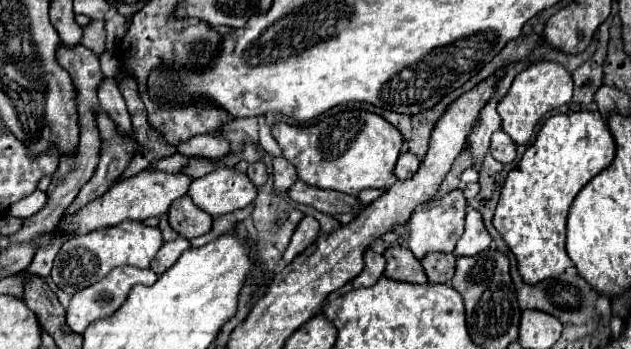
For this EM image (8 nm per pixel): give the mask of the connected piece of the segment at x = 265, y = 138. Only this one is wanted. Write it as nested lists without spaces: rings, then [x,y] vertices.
[[[260,115],[258,121],[260,121],[260,147],[273,157],[282,156],[282,151],[280,147],[278,147],[278,143],[274,141],[274,137],[272,137],[272,133],[270,133],[270,127],[268,127],[268,123],[266,123],[266,117]]]

